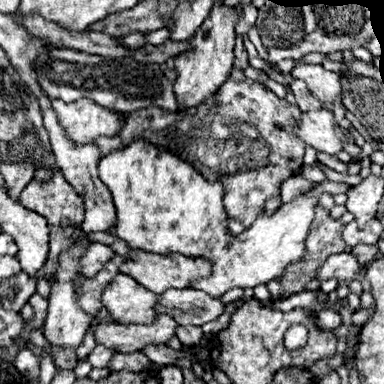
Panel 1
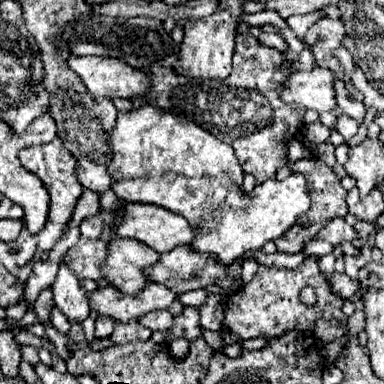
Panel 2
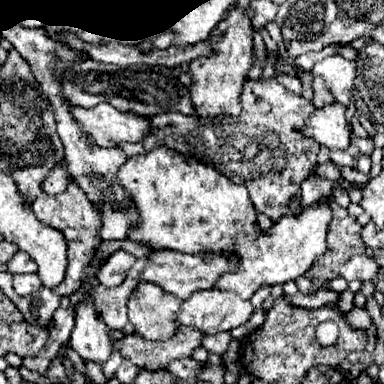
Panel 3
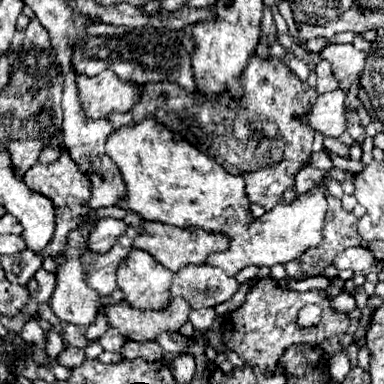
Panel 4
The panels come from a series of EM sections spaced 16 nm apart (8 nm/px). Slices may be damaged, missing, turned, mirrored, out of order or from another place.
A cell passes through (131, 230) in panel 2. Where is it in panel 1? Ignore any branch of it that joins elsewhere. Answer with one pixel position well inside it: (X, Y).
(154, 272)

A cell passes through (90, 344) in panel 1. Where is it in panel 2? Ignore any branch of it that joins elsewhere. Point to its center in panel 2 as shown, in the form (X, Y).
(89, 325)

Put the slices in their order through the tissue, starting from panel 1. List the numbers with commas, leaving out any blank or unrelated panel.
1, 4, 3, 2

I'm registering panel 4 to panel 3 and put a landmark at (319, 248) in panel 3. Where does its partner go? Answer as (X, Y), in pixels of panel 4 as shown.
(313, 237)

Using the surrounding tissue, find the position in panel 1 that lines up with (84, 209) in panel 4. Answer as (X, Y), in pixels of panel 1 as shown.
(76, 232)

